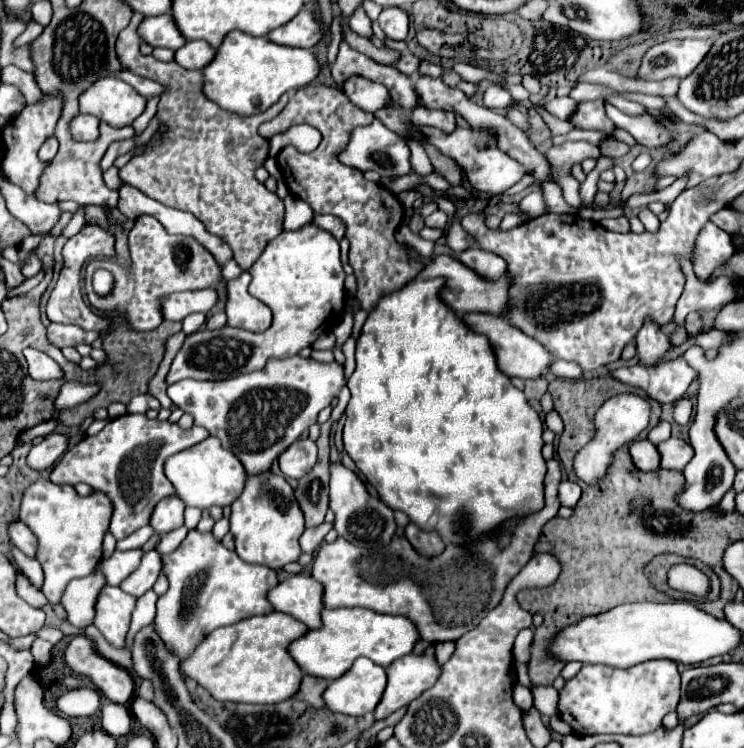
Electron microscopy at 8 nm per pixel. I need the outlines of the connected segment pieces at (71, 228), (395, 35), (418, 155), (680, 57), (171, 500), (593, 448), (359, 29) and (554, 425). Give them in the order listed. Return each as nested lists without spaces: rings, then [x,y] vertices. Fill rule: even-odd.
[[[80,206],[76,212],[74,212],[74,218],[70,220],[70,224],[66,226],[66,230],[62,232],[62,236],[66,236],[66,238],[70,238],[70,236],[74,236],[74,234],[78,234],[80,230],[82,230],[82,226],[84,226],[86,222],[84,222],[84,206]]]
[[[384,8],[378,24],[390,40],[404,40],[408,34],[408,14],[402,8]]]
[[[410,140],[408,144],[410,144],[410,150],[412,150],[412,160],[414,160],[412,166],[414,166],[414,172],[416,174],[422,174],[422,176],[430,174],[432,172],[432,166],[430,166],[430,160],[428,160],[426,152],[422,150],[422,146],[416,144],[414,140]]]
[[[668,40],[652,46],[640,66],[644,80],[664,80],[668,76],[684,78],[708,54],[712,40]]]
[[[178,496],[162,498],[162,502],[156,504],[156,508],[150,516],[150,526],[158,534],[166,534],[182,524],[184,524],[184,504]]]
[[[618,394],[618,396],[610,398],[610,400],[606,400],[594,418],[596,426],[594,440],[590,440],[586,444],[586,448],[582,448],[576,454],[576,460],[574,460],[576,476],[580,480],[586,480],[586,484],[598,482],[606,474],[606,468],[608,468],[610,458],[612,458],[612,452],[616,448],[620,448],[622,445],[634,441],[642,430],[648,426],[648,418],[650,418],[650,406],[640,396],[634,396],[634,394]],[[642,406],[644,406],[644,412],[642,412]]]
[[[358,8],[352,16],[354,16],[354,18],[348,22],[348,24],[350,24],[350,28],[352,28],[358,36],[366,36],[366,38],[370,40],[370,38],[372,38],[372,24],[370,24],[368,16],[364,14],[364,10],[362,10],[362,8]]]
[[[550,410],[546,414],[546,428],[550,428],[554,434],[560,434],[562,432],[562,418],[556,410]]]

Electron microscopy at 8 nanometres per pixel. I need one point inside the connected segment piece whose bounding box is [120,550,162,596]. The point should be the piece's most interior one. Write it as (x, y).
(142, 579)

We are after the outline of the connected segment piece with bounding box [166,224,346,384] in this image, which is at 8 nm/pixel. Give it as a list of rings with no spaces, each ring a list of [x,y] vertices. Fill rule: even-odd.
[[[308,224],[296,232],[282,232],[262,252],[262,256],[248,270],[252,274],[250,294],[262,300],[272,310],[272,324],[264,332],[250,332],[242,328],[224,326],[220,330],[200,328],[186,336],[184,346],[176,354],[172,368],[166,376],[168,384],[184,378],[194,380],[226,380],[238,374],[254,372],[266,364],[268,358],[294,356],[298,350],[308,348],[314,340],[330,332],[346,308],[343,264],[338,240]]]

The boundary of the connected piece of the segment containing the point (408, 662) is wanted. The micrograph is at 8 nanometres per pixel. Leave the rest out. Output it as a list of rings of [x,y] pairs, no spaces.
[[[430,646],[424,656],[406,654],[398,658],[386,668],[386,676],[388,686],[374,710],[376,720],[384,720],[398,708],[410,704],[438,680],[440,666],[434,660],[434,646]]]

